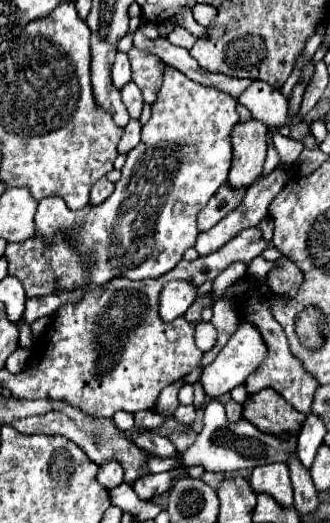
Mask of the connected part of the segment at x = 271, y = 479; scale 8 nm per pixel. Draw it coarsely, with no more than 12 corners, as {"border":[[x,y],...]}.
{"border":[[289,467],[253,469],[249,483],[283,507],[293,505]]}

